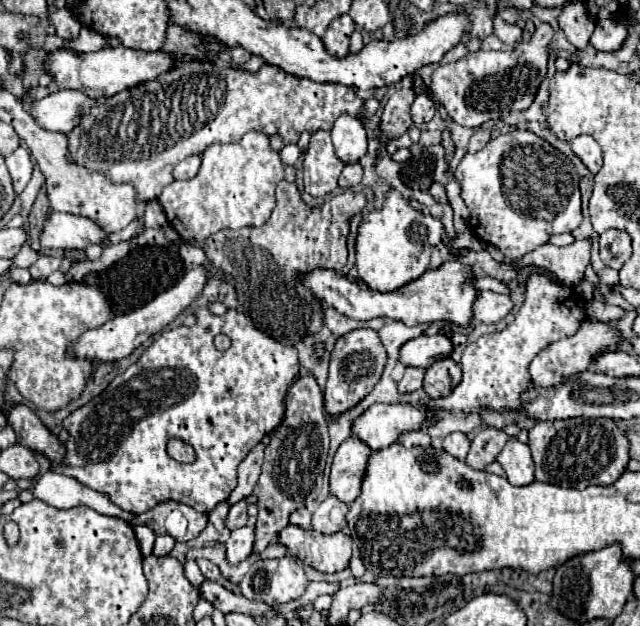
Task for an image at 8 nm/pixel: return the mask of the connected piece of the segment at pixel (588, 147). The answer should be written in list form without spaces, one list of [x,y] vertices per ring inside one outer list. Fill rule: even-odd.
[[[577,136],[569,142],[571,150],[579,156],[579,160],[595,174],[601,170],[601,164],[603,164],[603,154],[601,154],[601,148],[599,144],[591,138],[591,136]]]

